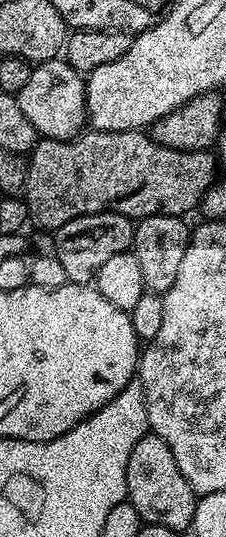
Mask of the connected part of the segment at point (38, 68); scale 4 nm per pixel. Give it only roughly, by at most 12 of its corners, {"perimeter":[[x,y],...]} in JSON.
{"perimeter":[[63,58],[33,64],[16,92],[38,137],[87,124],[86,77]]}

